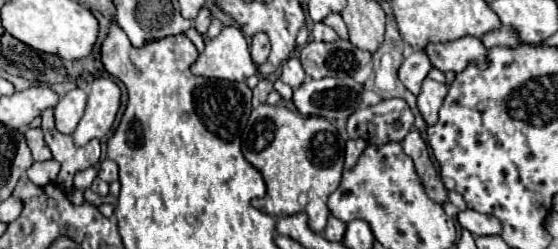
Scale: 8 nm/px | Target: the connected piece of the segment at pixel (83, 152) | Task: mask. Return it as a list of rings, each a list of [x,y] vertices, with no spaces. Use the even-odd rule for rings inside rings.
[[[54,110],[53,116],[49,112],[43,116],[44,140],[51,150],[53,159],[61,162],[61,172],[57,176],[57,184],[65,190],[71,192],[73,176],[89,166],[95,166],[99,162],[99,140],[91,140],[89,144],[77,148],[71,140],[71,136],[65,136],[55,128]],[[53,118],[53,122],[49,122]]]

